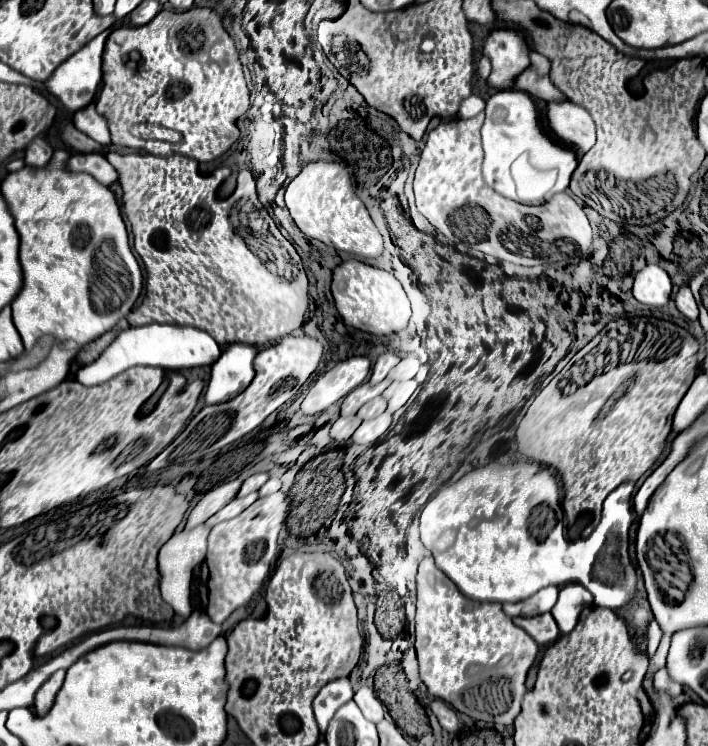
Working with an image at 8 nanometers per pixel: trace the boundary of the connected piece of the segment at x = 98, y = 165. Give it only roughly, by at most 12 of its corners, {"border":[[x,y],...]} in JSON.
{"border":[[73,154],[69,170],[87,172],[105,186],[117,170],[101,154]]}

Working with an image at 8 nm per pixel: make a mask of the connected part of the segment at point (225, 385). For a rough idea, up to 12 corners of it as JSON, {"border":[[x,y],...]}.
{"border":[[229,344],[211,366],[205,404],[243,392],[257,348]]}

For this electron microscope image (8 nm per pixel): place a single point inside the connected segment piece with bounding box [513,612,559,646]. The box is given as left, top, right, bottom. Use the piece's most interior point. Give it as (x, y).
(542, 628)

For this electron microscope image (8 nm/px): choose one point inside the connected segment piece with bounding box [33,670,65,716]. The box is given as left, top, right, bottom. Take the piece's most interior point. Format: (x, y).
(46, 694)

